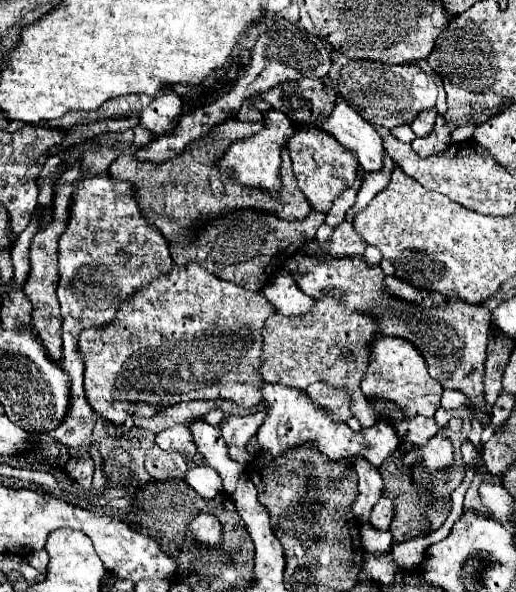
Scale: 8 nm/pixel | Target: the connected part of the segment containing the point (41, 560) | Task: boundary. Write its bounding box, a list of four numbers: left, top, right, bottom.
[29,550,49,574]

